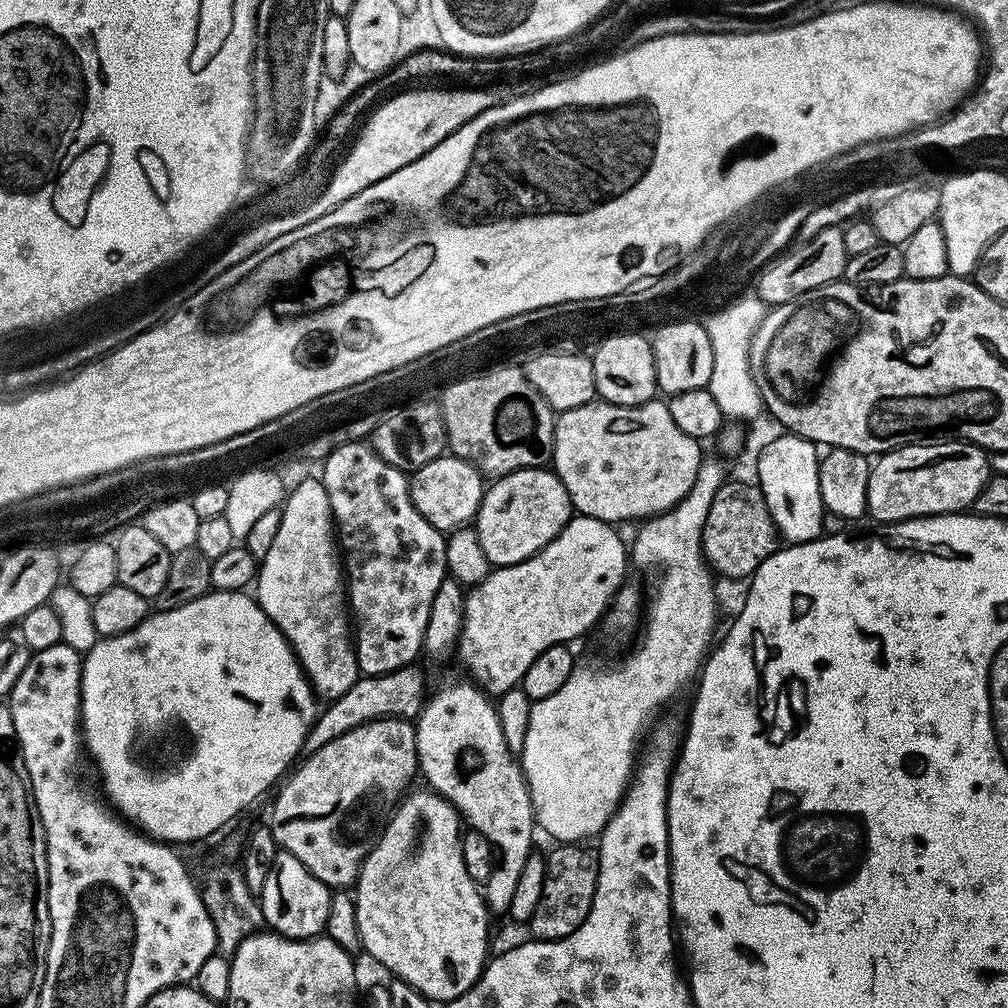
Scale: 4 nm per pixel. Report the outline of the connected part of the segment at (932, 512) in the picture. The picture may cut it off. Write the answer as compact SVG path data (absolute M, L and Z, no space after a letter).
M946 440L939 444L908 444L883 453L871 465L868 482L867 515L880 524L896 524L900 520L917 520L919 516L946 516L971 509L978 494L990 478L990 456L983 448L966 440Z

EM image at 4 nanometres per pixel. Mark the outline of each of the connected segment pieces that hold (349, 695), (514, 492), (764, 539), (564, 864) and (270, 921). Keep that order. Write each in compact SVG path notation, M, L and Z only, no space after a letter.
M416 666L399 668L388 672L384 676L361 675L342 698L331 701L328 708L319 713L312 728L308 731L308 737L304 743L304 752L317 752L326 746L326 742L334 742L342 734L354 730L371 720L411 720L415 721L420 715L420 709L424 707L426 691L424 692L424 676L416 669Z
M547 467L506 473L487 485L474 527L489 565L505 568L522 562L546 546L572 519L574 509L566 486Z
M732 479L724 483L718 494L714 494L714 502L710 502L710 514L706 514L706 526L702 530L700 545L709 569L732 580L751 577L782 544L781 534L766 506L759 483L751 483Z
M580 842L561 843L552 853L547 853L542 898L538 898L538 906L526 924L526 928L532 931L531 939L561 940L574 934L574 930L586 922L594 902L594 890L598 886L599 865L599 855Z
M277 851L271 862L265 884L258 895L265 925L275 935L291 940L310 940L321 935L327 926L327 916L334 897L328 885L322 883L306 866L302 866L302 862L294 858L294 854Z

